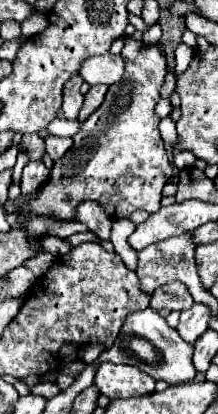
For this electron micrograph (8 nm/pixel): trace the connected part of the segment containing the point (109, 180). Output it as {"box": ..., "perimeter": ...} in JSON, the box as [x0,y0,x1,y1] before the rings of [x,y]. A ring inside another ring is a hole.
{"box":[20,36,172,222],"perimeter":[[[126,36],[122,56],[126,62],[124,78],[118,84],[112,84],[108,88],[108,94],[100,104],[100,108],[88,120],[82,122],[80,130],[72,136],[74,140],[72,148],[60,160],[54,162],[48,182],[40,188],[40,194],[34,194],[30,200],[20,202],[20,210],[26,218],[46,216],[58,222],[70,222],[74,220],[78,204],[84,200],[98,202],[110,218],[130,216],[134,210],[156,212],[160,208],[162,188],[172,178],[172,164],[168,160],[164,142],[158,132],[160,118],[154,112],[154,106],[160,100],[160,88],[164,84],[164,76],[166,76],[166,58],[158,44],[144,48],[142,40],[134,40],[130,36]]]}

